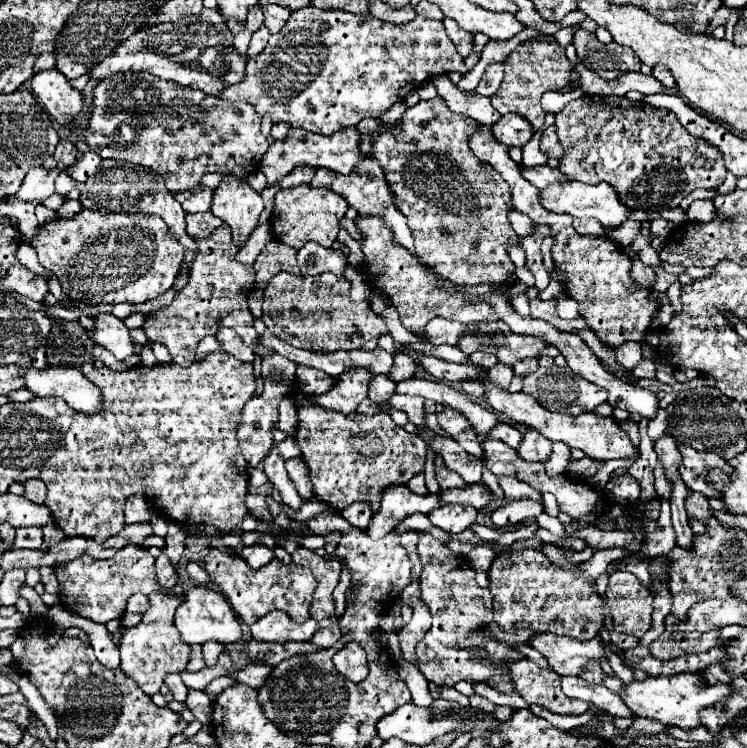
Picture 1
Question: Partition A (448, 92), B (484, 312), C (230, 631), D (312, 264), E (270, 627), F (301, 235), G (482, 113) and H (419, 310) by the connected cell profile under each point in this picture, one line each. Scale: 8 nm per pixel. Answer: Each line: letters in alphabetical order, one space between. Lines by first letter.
A G
B H
C
D
E
F

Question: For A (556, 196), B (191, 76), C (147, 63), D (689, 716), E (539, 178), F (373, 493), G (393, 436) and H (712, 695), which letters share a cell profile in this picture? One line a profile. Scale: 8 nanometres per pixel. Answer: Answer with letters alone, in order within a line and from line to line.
A
B C
D H
E
F G

